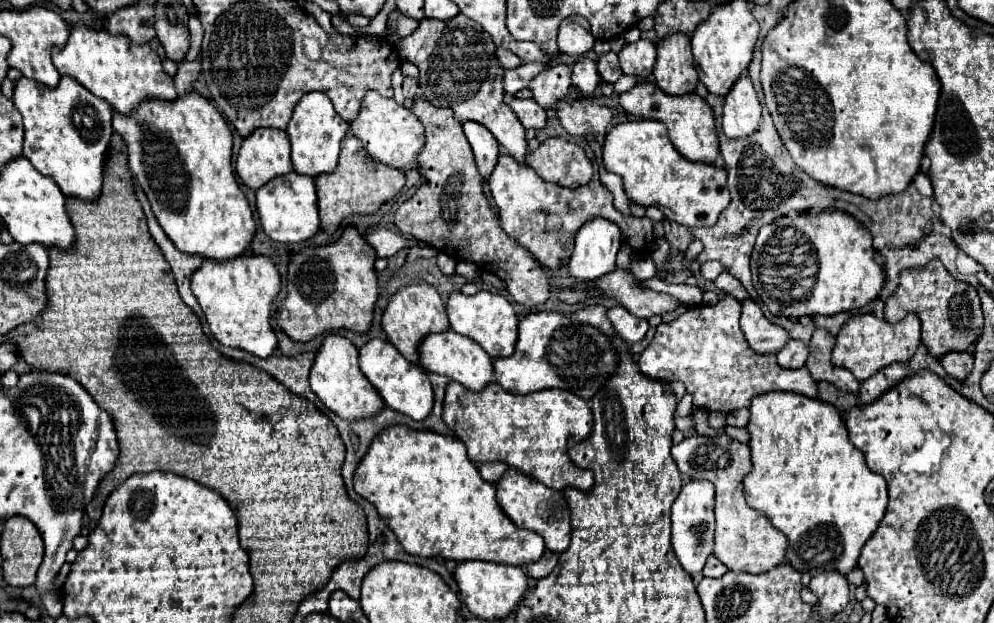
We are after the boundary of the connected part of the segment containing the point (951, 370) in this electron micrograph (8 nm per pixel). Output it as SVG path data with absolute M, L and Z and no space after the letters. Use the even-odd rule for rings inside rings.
M952 351L952 353L948 353L946 357L942 357L940 363L942 363L942 367L946 369L946 373L948 373L952 379L966 381L966 377L972 373L974 359L972 359L970 353L958 353L958 351Z

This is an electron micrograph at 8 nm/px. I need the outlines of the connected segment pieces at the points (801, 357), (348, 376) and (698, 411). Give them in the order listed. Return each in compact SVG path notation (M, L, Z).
M790 339L780 351L778 351L778 363L784 369L796 369L796 367L804 367L808 357L808 347L802 341Z
M328 335L316 355L314 367L310 371L310 385L316 397L338 417L346 421L354 421L360 417L374 417L378 409L384 409L382 397L378 397L378 391L370 385L370 381L364 377L364 373L358 367L358 349L352 345L350 339L342 335Z
M692 407L689 416L694 419L695 429L698 434L706 435L708 437L716 437L720 435L722 431L716 431L716 429L710 429L708 425L709 412L702 408Z

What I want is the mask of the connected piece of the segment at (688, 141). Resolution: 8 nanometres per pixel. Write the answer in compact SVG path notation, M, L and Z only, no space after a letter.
M640 83L632 87L626 93L620 93L620 105L626 113L632 113L642 119L656 119L662 121L668 127L670 141L674 147L690 161L702 161L702 163L716 163L716 157L720 155L718 147L718 133L716 133L716 121L712 107L698 97L696 93L688 95L666 95L652 83Z

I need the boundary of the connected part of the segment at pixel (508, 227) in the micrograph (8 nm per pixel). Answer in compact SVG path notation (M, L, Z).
M500 155L496 169L488 179L488 185L496 201L498 219L504 233L510 235L526 251L530 251L546 271L558 271L570 259L570 253L574 251L574 233L578 233L578 229L586 221L592 221L596 217L614 221L620 227L622 243L638 253L646 249L646 237L648 245L654 245L652 221L646 217L626 217L616 211L612 205L612 193L600 181L590 181L582 187L568 189L542 181L530 167L516 163L510 155Z

